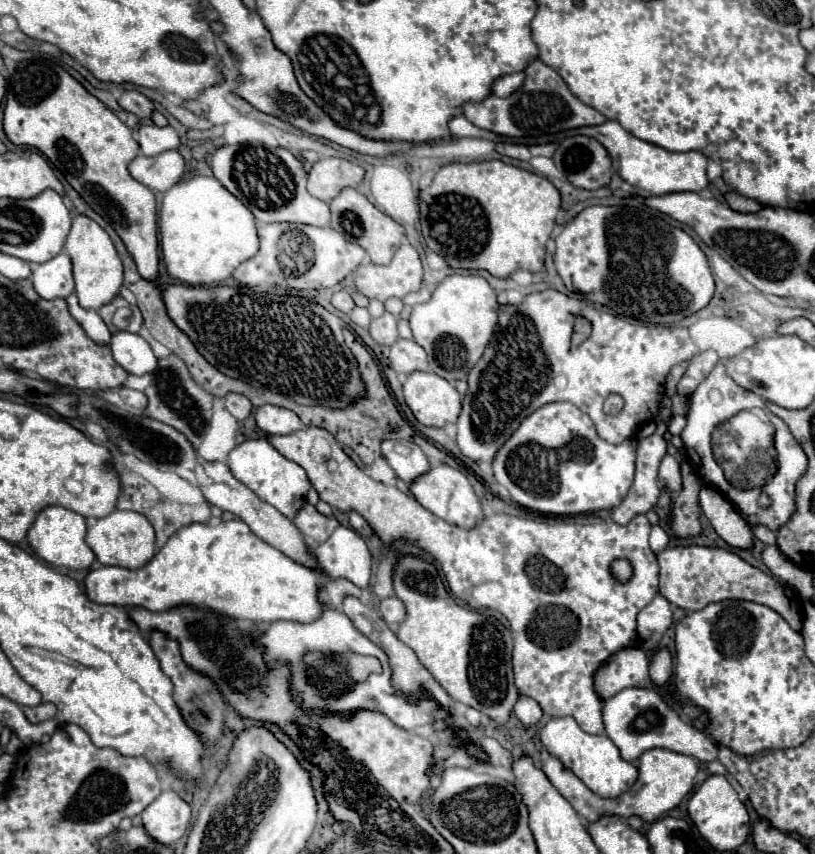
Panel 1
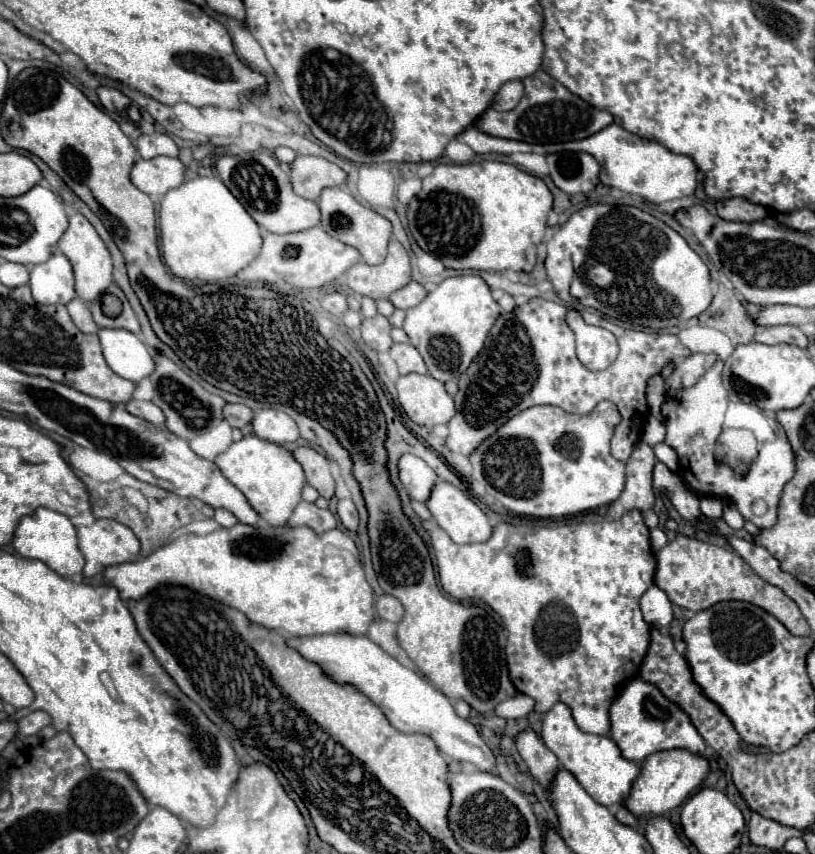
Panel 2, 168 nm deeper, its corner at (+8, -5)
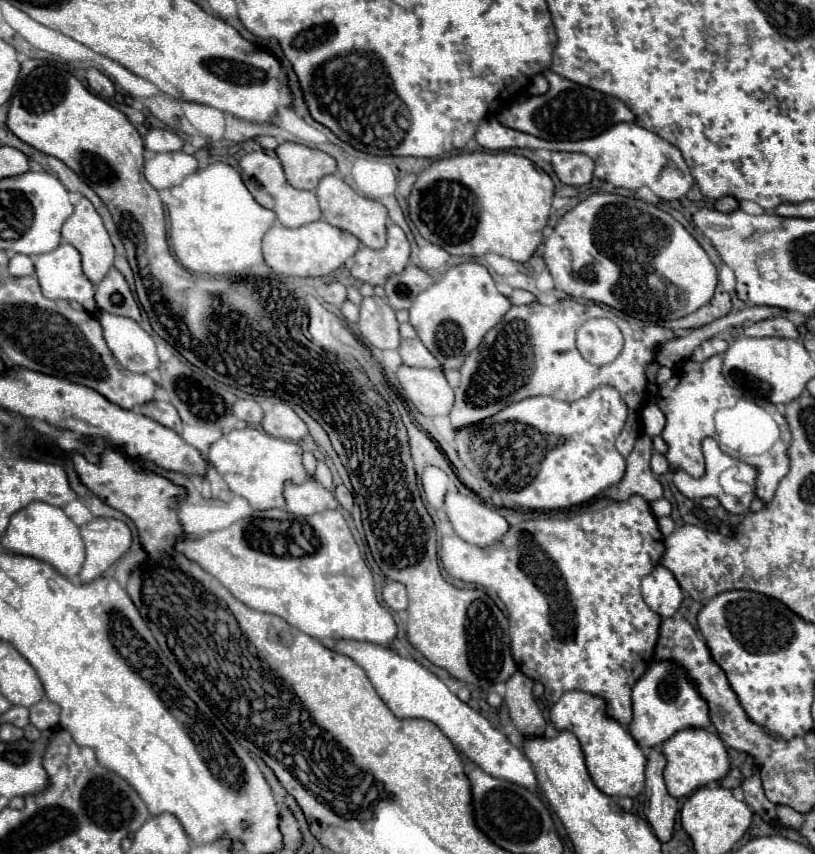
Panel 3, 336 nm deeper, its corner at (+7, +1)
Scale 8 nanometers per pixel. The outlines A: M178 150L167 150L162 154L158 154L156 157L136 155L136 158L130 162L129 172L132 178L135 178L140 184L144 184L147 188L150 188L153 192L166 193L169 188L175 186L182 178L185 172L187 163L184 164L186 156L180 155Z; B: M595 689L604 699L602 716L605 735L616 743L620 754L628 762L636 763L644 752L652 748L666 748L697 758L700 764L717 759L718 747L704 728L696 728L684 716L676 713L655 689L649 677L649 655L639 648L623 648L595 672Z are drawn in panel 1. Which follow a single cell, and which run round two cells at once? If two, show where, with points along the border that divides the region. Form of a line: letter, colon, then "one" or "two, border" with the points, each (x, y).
A: one
B: two, border (654, 688), (625, 687), (604, 700)

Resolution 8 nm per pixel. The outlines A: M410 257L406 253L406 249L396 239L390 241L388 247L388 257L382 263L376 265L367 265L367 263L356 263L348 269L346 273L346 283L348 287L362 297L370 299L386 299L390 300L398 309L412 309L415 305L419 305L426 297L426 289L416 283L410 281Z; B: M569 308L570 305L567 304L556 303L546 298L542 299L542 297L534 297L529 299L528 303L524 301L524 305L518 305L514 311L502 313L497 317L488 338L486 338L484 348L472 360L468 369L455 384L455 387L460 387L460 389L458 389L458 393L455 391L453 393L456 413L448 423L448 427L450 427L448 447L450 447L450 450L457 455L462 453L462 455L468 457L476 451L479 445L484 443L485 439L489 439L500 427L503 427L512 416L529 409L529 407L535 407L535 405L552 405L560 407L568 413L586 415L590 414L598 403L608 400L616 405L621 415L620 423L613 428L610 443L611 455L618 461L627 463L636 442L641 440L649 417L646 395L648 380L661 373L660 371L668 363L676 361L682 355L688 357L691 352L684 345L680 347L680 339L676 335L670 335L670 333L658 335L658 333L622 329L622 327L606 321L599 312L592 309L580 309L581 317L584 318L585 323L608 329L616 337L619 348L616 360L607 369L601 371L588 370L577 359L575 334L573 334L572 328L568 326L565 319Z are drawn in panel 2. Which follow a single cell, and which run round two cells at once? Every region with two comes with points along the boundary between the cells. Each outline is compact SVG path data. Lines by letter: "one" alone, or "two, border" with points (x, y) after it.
A: two, border (409, 281), (398, 290), (395, 290), (388, 297), (389, 299)
B: one

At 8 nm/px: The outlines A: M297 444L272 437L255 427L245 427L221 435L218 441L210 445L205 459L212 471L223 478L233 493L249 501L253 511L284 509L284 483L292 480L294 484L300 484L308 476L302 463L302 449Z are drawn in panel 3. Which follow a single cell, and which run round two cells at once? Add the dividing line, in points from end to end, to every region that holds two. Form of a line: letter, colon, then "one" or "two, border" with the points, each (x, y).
A: one

